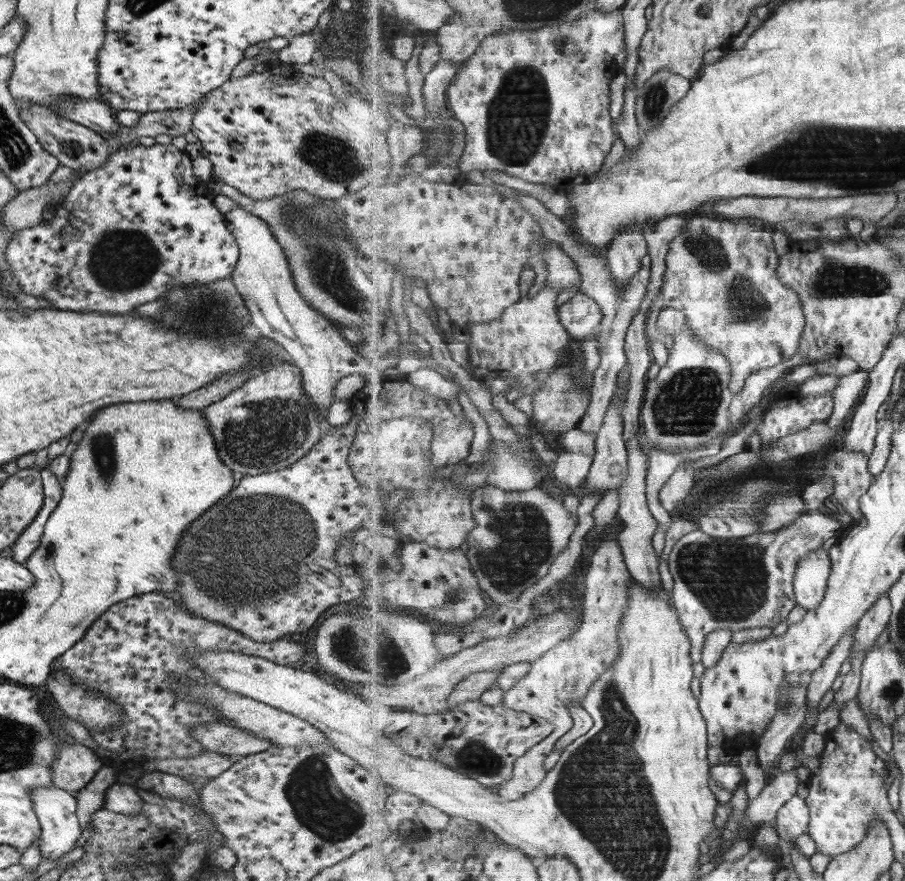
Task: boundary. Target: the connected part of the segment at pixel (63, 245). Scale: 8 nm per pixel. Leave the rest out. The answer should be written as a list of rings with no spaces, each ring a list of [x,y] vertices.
[[[155,143],[152,146],[133,145],[118,148],[109,153],[107,162],[93,170],[83,172],[72,184],[69,192],[57,204],[56,213],[52,220],[38,221],[35,226],[12,231],[12,237],[4,252],[5,260],[11,274],[18,282],[20,292],[26,295],[38,296],[52,302],[53,308],[59,310],[75,310],[75,312],[109,312],[109,314],[123,314],[133,310],[139,304],[151,302],[160,297],[169,287],[186,287],[193,283],[213,282],[218,278],[227,277],[232,273],[238,259],[238,248],[233,235],[224,225],[224,215],[212,203],[212,195],[207,184],[202,184],[193,176],[189,154],[168,145]]]

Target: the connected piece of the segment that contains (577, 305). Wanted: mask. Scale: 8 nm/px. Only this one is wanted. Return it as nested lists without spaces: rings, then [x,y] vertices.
[[[578,292],[563,303],[558,313],[570,336],[576,340],[591,338],[596,334],[604,317],[597,301],[583,292]]]

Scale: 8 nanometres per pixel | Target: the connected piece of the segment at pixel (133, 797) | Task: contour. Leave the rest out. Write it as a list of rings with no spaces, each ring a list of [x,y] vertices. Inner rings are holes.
[[[114,782],[104,792],[103,809],[107,809],[122,816],[135,816],[142,809],[144,803],[135,793],[130,784]]]

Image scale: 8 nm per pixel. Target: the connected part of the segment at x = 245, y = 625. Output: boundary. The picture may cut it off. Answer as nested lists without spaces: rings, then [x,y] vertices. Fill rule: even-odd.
[[[425,391],[420,402],[425,408],[410,407],[412,411],[406,412],[403,397],[405,396],[401,392],[380,392],[380,395],[357,398],[346,407],[343,424],[337,427],[327,426],[320,439],[299,460],[273,472],[243,475],[225,498],[217,500],[215,506],[210,506],[199,515],[199,524],[195,518],[189,530],[181,536],[171,560],[177,577],[175,591],[180,598],[178,605],[199,618],[236,630],[254,642],[267,643],[282,636],[304,632],[315,624],[317,616],[329,606],[335,606],[339,602],[351,605],[351,602],[358,601],[357,598],[362,596],[368,584],[365,584],[354,565],[344,556],[340,544],[349,537],[361,536],[373,530],[373,524],[377,524],[375,530],[387,530],[395,505],[390,492],[385,491],[385,488],[371,488],[353,478],[347,464],[349,447],[359,420],[368,417],[374,410],[385,411],[386,404],[383,400],[401,400],[401,418],[413,418],[413,422],[433,424],[431,462],[437,468],[449,467],[465,460],[475,438],[473,422],[455,417],[445,401]]]

